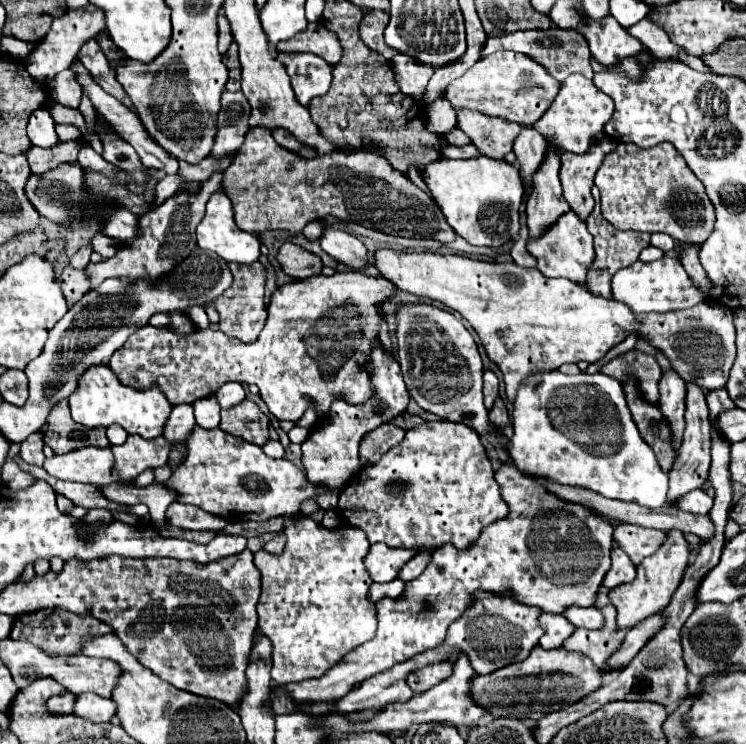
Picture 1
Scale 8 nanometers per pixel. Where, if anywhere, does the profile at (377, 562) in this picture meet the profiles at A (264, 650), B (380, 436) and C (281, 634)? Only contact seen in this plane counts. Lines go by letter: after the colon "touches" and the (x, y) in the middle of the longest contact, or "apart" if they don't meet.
A: apart
B: apart
C: touches (365, 565)

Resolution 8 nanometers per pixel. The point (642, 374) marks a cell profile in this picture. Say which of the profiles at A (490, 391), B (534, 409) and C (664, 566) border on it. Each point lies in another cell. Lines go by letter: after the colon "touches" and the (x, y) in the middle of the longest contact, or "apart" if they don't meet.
A: apart
B: touches (611, 377)
C: apart

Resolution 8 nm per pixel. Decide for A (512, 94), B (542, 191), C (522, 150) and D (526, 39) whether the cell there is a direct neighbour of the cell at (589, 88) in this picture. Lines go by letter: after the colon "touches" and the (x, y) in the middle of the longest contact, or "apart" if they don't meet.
A: touches (548, 106)
B: touches (557, 146)
C: touches (541, 135)
D: touches (578, 73)

